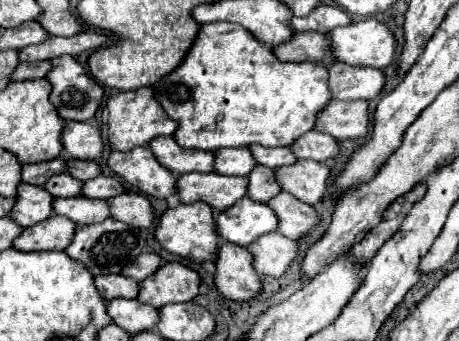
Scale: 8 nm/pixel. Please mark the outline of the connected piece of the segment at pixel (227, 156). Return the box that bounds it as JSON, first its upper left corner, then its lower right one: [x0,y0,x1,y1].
[216,147,256,175]

